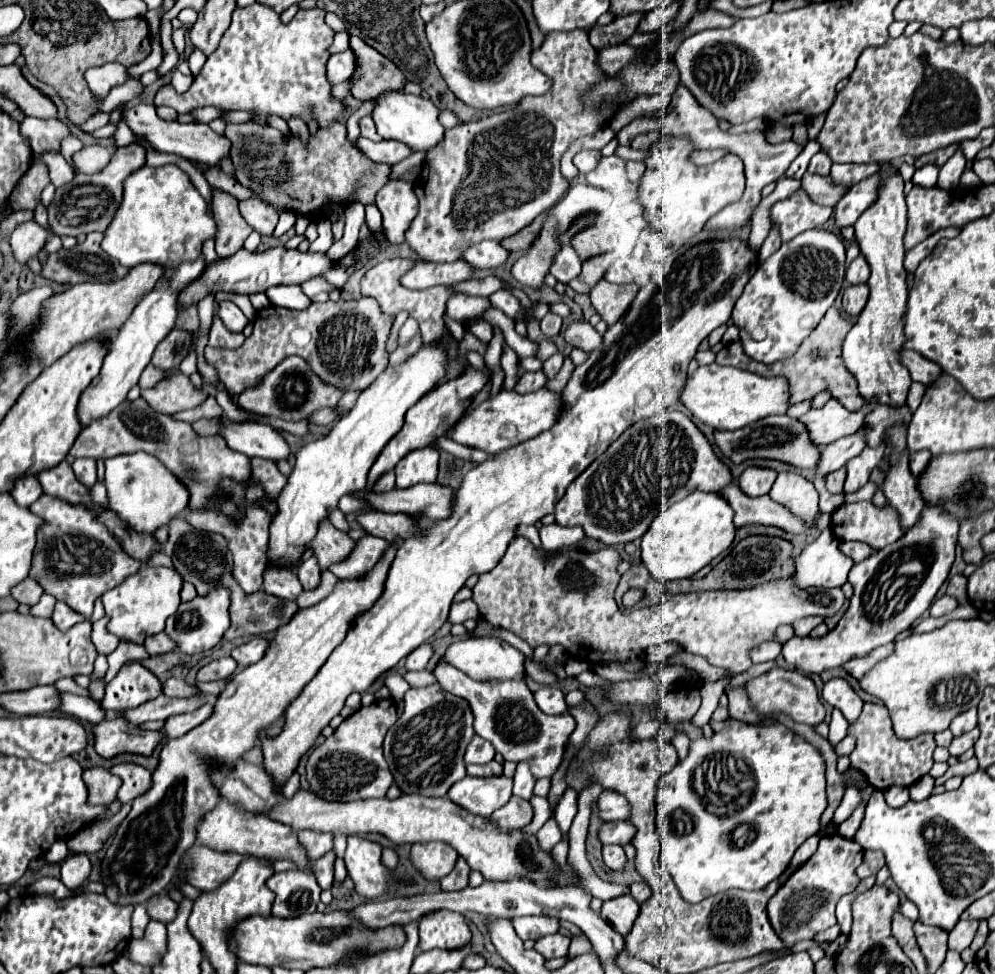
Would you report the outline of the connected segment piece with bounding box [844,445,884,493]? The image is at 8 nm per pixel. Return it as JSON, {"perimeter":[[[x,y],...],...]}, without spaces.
{"perimeter":[[[880,445],[880,447],[864,447],[860,455],[852,457],[848,461],[848,465],[846,465],[848,467],[848,477],[846,477],[844,493],[854,493],[862,485],[866,485],[872,469],[878,465],[878,461],[882,457],[884,457],[884,445]]]}

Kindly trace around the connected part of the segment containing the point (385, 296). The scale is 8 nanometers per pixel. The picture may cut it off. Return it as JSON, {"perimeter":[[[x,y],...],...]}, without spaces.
{"perimeter":[[[390,259],[390,261],[382,261],[378,265],[374,265],[372,269],[366,271],[366,275],[362,277],[362,295],[370,295],[380,303],[380,309],[384,309],[384,313],[388,315],[396,315],[398,311],[408,311],[410,317],[414,317],[422,329],[422,339],[424,341],[436,341],[442,333],[444,333],[444,311],[446,311],[446,299],[452,295],[452,291],[444,285],[440,287],[430,287],[430,289],[422,289],[422,291],[412,291],[400,285],[400,277],[414,267],[414,261],[408,259]]]}

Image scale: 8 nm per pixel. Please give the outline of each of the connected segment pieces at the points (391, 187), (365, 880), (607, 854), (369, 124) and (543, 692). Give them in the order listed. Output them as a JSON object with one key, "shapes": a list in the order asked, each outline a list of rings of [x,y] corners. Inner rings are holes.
{"shapes":[[[[390,181],[376,195],[376,205],[382,213],[382,227],[390,245],[404,243],[404,233],[418,213],[418,199],[412,183]]],[[[338,835],[334,837],[332,849],[336,853],[334,867],[336,863],[342,861],[344,855],[348,877],[354,881],[356,891],[360,895],[380,897],[388,889],[388,883],[392,883],[386,867],[380,863],[382,847],[378,843],[372,843],[364,837],[348,837],[348,845],[346,845],[346,837]]],[[[604,845],[602,853],[604,853],[604,863],[610,869],[622,869],[624,867],[626,855],[624,855],[624,849],[620,845]]],[[[364,117],[364,119],[360,121],[360,129],[362,129],[362,137],[372,139],[372,141],[378,141],[378,139],[380,139],[378,133],[376,133],[376,125],[374,125],[372,117]]],[[[542,687],[534,693],[536,705],[546,713],[546,715],[560,715],[566,711],[566,701],[564,693],[556,687]]]]}

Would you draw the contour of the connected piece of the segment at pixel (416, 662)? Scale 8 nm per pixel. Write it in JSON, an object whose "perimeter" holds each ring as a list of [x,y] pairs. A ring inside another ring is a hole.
{"perimeter":[[[430,643],[420,645],[420,649],[415,649],[409,656],[406,657],[405,667],[408,671],[421,671],[426,667],[426,663],[430,661],[434,649]]]}

